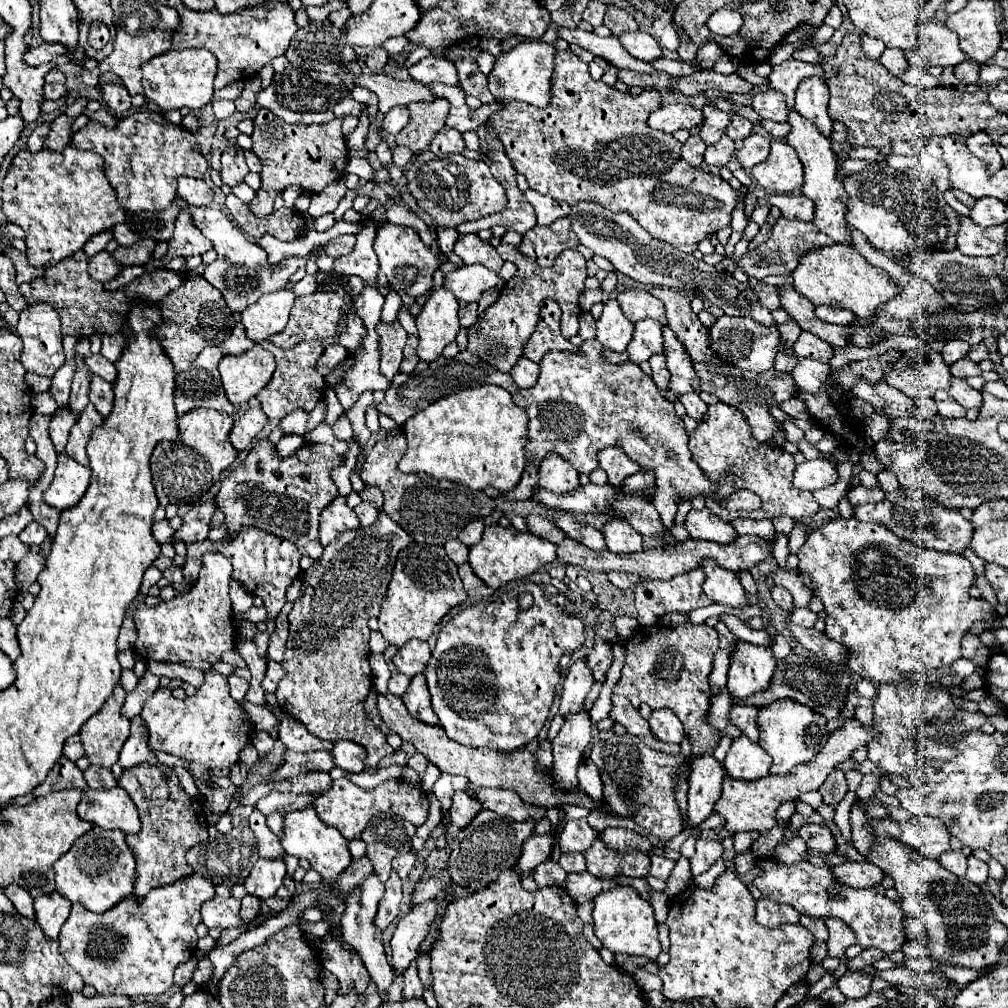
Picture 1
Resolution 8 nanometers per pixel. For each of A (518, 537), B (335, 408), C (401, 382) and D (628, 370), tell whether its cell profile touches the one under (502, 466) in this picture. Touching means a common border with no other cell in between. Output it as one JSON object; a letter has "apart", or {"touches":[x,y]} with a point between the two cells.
{"A":"apart","B":"apart","C":{"touches":[456,392]},"D":{"touches":[527,425]}}

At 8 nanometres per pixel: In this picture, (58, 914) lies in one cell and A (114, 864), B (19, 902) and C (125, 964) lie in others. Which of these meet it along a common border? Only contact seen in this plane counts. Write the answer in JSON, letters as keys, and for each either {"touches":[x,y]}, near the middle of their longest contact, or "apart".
{"A":{"touches":[64,896]},"B":{"touches":[34,909]},"C":{"touches":[64,922]}}

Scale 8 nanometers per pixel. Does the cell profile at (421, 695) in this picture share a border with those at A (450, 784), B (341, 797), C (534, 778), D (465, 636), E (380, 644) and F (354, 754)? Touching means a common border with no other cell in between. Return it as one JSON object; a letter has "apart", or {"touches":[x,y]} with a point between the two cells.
{"A":"apart","B":"apart","C":{"touches":[414,716]},"D":{"touches":[430,698]},"E":"apart","F":"apart"}

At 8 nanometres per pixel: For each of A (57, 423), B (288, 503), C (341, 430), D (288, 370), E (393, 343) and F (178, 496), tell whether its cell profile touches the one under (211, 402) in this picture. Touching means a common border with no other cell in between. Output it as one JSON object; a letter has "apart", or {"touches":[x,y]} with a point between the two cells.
{"A":"apart","B":"apart","C":"apart","D":"apart","E":"apart","F":{"touches":[207,408]}}

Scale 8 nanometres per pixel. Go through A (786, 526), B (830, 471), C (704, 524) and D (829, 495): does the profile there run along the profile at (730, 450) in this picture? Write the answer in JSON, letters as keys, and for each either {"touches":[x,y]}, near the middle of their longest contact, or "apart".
{"A":{"touches":[785,515]},"B":{"touches":[795,485]},"C":{"touches":[717,515]},"D":{"touches":[816,500]}}

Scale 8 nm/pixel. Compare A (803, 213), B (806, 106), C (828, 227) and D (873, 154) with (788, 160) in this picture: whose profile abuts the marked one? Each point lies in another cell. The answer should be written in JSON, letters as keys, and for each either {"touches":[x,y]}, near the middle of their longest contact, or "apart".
{"A":{"touches":[784,193]},"B":"apart","C":{"touches":[800,161]},"D":"apart"}

